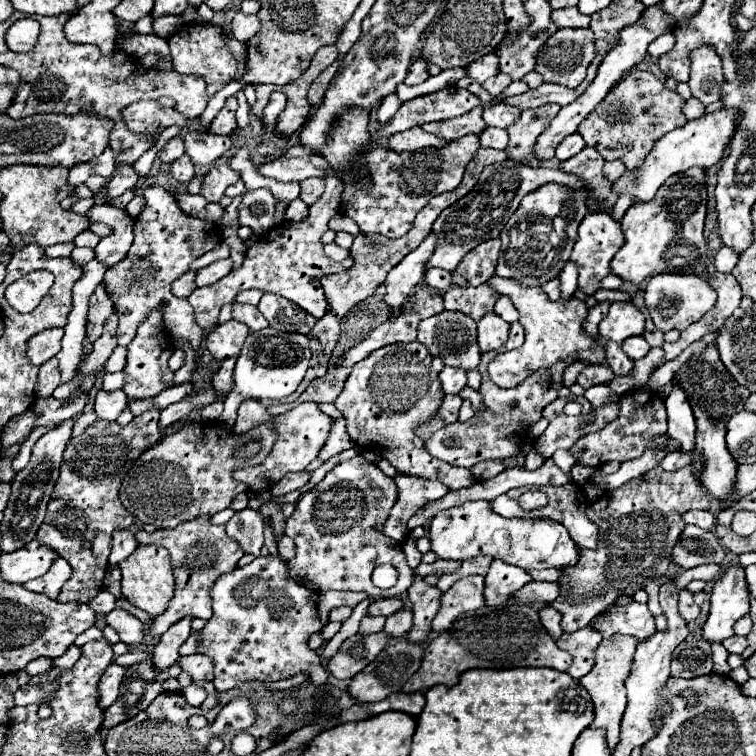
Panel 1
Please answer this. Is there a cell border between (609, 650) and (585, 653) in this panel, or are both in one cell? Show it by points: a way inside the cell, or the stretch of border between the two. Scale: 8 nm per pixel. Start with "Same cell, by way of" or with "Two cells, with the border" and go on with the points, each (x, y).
Two cells, with the border (579, 680), (593, 670), (595, 666), (595, 653), (602, 640)

